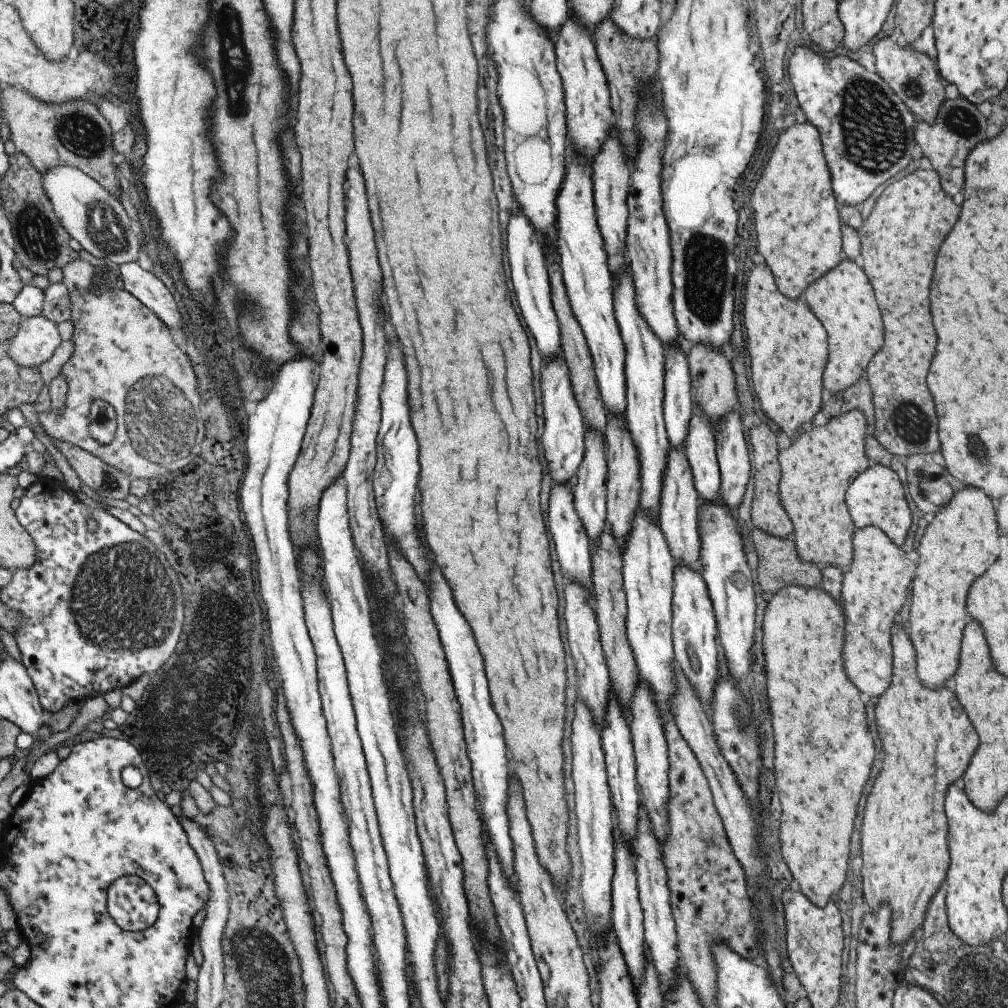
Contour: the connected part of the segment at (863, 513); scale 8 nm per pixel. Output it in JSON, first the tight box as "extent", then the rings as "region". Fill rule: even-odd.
{"extent":[844,464,911,548],"region":[[[877,464],[868,467],[851,481],[845,491],[844,501],[857,530],[864,527],[877,528],[884,532],[893,544],[899,548],[902,546],[907,530],[911,526],[911,515],[895,471]]]}

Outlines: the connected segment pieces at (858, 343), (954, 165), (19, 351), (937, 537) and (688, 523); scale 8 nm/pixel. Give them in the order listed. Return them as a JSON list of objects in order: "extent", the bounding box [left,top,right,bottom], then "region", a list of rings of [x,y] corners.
[{"extent":[803,259,884,394],"region":[[[843,259],[837,268],[832,268],[831,272],[821,276],[821,280],[808,284],[803,298],[813,316],[817,316],[817,320],[821,320],[821,326],[827,330],[829,358],[823,372],[823,388],[831,394],[837,394],[864,376],[872,356],[883,346],[884,326],[873,289],[861,266]]]},{"extent":[913,96,986,197],"region":[[[958,96],[945,99],[938,108],[936,119],[932,125],[919,122],[913,130],[916,145],[922,150],[922,156],[929,160],[933,170],[939,175],[940,187],[950,197],[963,188],[964,160],[973,147],[985,141],[986,118],[977,111],[977,107],[965,98]]]},{"extent":[8,315,60,369],"region":[[[43,315],[24,317],[8,353],[17,365],[33,369],[51,358],[60,341],[56,323]]]},{"extent":[906,487,999,688],"region":[[[963,487],[934,514],[926,526],[919,547],[918,561],[910,585],[911,604],[906,625],[914,648],[916,676],[923,686],[937,688],[958,667],[964,626],[970,621],[965,612],[965,596],[971,582],[981,576],[997,558],[999,534],[991,500],[977,488]]]},{"extent":[658,446,700,567],"region":[[[668,446],[666,452],[660,497],[658,500],[658,514],[661,532],[665,537],[670,555],[677,565],[690,567],[697,564],[700,555],[700,540],[698,533],[698,492],[693,484],[692,472],[687,462],[684,449]]]}]

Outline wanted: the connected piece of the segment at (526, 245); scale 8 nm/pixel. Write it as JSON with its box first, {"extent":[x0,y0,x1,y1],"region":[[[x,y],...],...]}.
{"extent":[505,210,560,361],"region":[[[517,210],[511,214],[509,224],[507,224],[507,232],[505,232],[505,252],[507,252],[507,260],[509,260],[509,272],[511,272],[511,284],[513,284],[513,292],[515,292],[515,300],[519,302],[519,310],[521,316],[537,344],[537,348],[541,350],[541,354],[545,356],[545,360],[550,361],[560,352],[560,330],[552,304],[550,301],[550,282],[546,269],[545,250],[541,244],[541,234],[537,232],[533,225],[529,224],[529,219]]]}

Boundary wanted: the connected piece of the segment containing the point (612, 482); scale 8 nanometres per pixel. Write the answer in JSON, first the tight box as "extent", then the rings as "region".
{"extent":[604,412,641,545],"region":[[[606,412],[604,428],[606,472],[606,528],[616,538],[619,545],[623,545],[624,538],[630,529],[635,509],[638,508],[638,498],[641,488],[640,462],[636,444],[633,444],[632,436],[624,419],[624,414],[616,417]]]}

